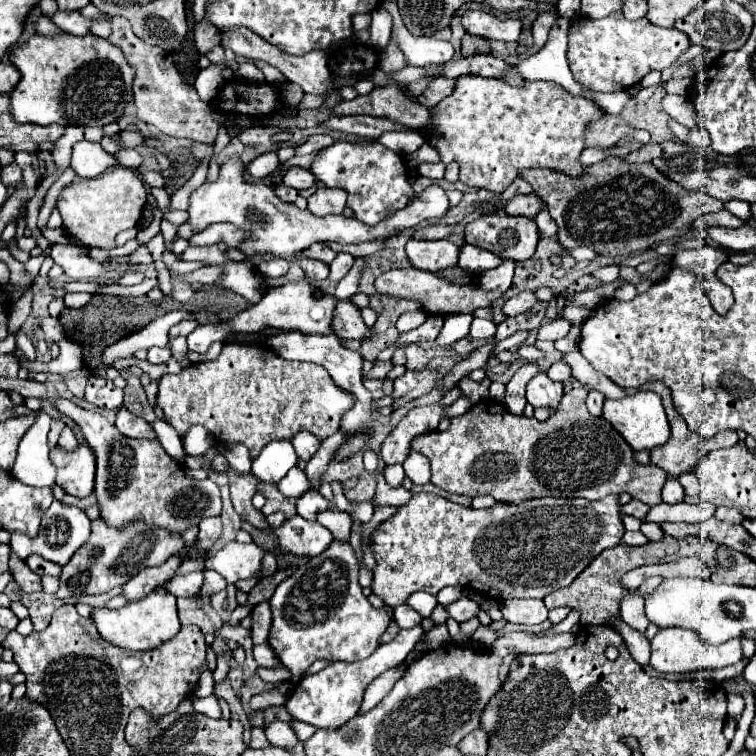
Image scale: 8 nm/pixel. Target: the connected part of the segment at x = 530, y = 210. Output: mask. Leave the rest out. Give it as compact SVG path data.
M528 194L528 196L518 196L514 200L510 200L504 206L506 214L510 216L524 216L524 218L536 218L536 214L542 210L542 202L536 194Z

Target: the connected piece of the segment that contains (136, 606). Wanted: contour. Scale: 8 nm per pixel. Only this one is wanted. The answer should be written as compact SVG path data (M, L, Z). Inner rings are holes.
M154 590L146 598L138 602L130 602L118 610L94 608L92 618L104 640L108 640L110 644L122 646L126 650L138 650L138 652L154 650L180 632L180 622L176 614L176 596L172 596L166 590Z

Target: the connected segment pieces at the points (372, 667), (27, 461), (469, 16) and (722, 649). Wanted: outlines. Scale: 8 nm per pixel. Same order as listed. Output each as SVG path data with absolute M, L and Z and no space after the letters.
M416 626L410 630L400 630L400 634L392 642L380 644L378 650L362 662L352 662L352 664L332 662L318 674L306 676L304 680L300 680L296 684L296 690L292 692L290 700L286 702L286 710L290 712L292 718L312 724L316 728L338 728L338 726L346 724L350 718L354 718L358 714L362 696L364 696L364 690L368 688L368 684L374 678L378 678L382 672L402 664L422 634L424 634L422 626Z
M40 410L32 428L24 434L18 446L16 464L12 468L12 476L26 486L54 486L54 464L48 458L48 442L46 434L50 430L50 416Z
M486 10L464 12L462 26L468 34L502 42L516 42L522 32L522 22L518 18L498 18Z
M660 628L658 634L650 640L650 666L658 672L696 672L696 670L714 670L714 668L724 668L730 664L736 664L742 660L742 650L740 650L740 640L732 638L726 640L722 644L708 644L708 642L700 642L698 634L694 634L692 630L686 628Z

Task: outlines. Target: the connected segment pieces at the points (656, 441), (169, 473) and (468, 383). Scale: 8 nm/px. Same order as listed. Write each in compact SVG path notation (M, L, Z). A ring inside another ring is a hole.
M636 392L620 400L604 400L602 418L614 426L614 430L628 442L628 446L634 452L652 450L656 446L666 444L670 438L670 426L666 420L666 412L662 408L658 394L654 392Z
M70 400L54 402L60 414L72 418L84 432L88 446L96 456L96 486L100 514L106 522L122 526L132 520L142 520L154 526L166 526L172 532L184 532L196 526L202 518L220 516L220 488L212 480L192 480L184 474L184 466L176 464L160 442L130 440L118 432L102 414L88 412Z
M464 376L464 378L456 384L456 388L460 388L460 390L462 390L462 396L470 398L473 405L486 400L486 398L490 398L490 394L488 394L490 380L488 380L488 378L484 378L481 382L475 382L474 380L470 380L468 376Z

